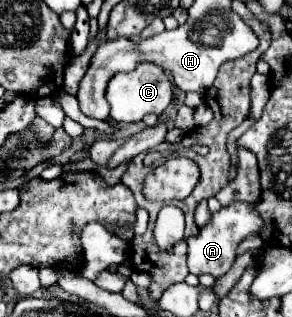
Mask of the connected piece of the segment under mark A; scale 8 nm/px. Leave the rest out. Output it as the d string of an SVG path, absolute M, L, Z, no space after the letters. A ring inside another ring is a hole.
M232 202L224 208L220 208L218 212L214 212L208 220L206 226L200 228L200 232L192 238L188 238L188 270L190 274L212 274L216 278L224 276L234 258L236 258L236 250L238 250L238 244L248 238L248 236L256 236L260 232L260 228L264 226L264 220L260 216L260 212L256 212L254 204L248 204L248 202Z

